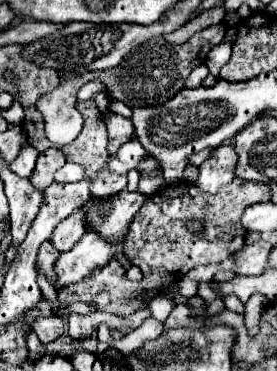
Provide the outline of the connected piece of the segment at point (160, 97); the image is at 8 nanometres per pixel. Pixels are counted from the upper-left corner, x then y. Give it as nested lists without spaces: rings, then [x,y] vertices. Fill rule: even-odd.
[[[223,24],[209,26],[207,30],[197,32],[189,42],[179,44],[179,46],[169,44],[161,36],[151,38],[143,46],[135,48],[133,52],[129,52],[125,56],[125,60],[117,68],[99,72],[99,80],[105,82],[107,92],[109,92],[109,96],[113,100],[121,100],[129,108],[157,106],[157,104],[167,102],[169,98],[173,98],[185,86],[185,80],[191,74],[191,70],[197,68],[199,64],[203,64],[203,60],[209,54],[209,50],[213,46],[221,44],[223,38],[225,38],[225,26]]]

